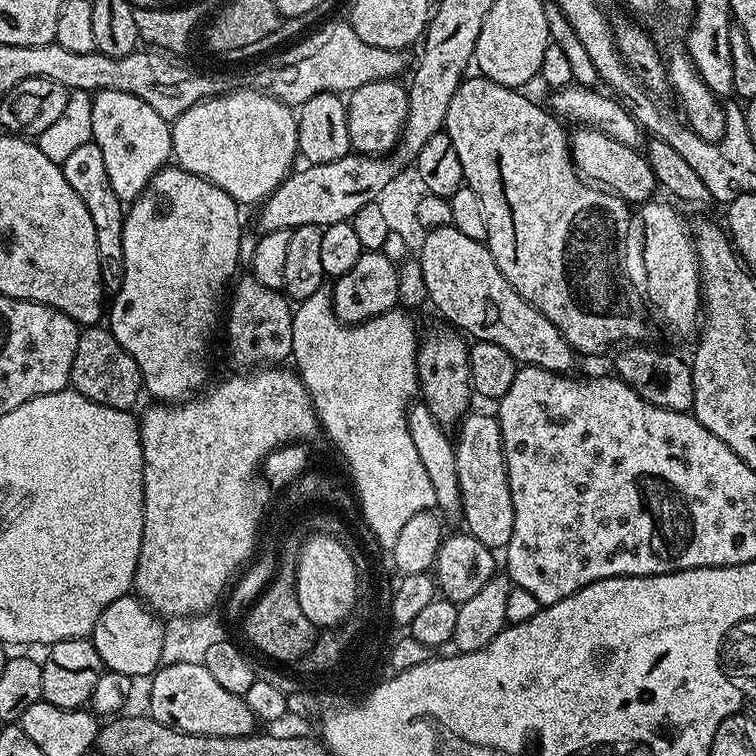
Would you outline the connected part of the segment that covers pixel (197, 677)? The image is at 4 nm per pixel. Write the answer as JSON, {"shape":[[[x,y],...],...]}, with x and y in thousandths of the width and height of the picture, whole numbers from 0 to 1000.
{"shape":[[[234,872],[230,878],[218,878],[201,890],[198,907],[198,946],[216,960],[233,963],[246,971],[283,971],[294,976],[315,976],[331,974],[340,967],[341,954],[336,944],[331,944],[331,934],[325,934],[321,921],[304,918],[272,886],[267,876],[259,878],[254,873]]]}

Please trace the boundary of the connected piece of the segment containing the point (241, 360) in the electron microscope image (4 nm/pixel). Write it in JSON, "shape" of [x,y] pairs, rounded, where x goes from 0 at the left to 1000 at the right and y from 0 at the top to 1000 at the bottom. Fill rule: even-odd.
{"shape":[[[332,362],[320,365],[311,372],[299,402],[302,476],[312,489],[343,489],[374,483],[386,470],[388,403],[374,385],[347,378],[347,373]]]}

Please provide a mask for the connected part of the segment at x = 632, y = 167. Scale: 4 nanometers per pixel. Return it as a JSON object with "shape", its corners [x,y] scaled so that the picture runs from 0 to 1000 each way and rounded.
{"shape":[[[767,167],[761,173],[754,180],[754,194],[771,237],[806,254],[813,254],[836,272],[851,271],[869,258],[868,231],[856,205],[833,193],[823,193],[823,188],[812,188],[812,183],[802,183],[802,177],[796,177],[791,169]]]}

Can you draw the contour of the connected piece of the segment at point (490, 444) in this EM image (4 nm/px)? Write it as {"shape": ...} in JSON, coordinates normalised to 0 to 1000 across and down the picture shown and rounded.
{"shape":[[[624,542],[608,557],[602,571],[606,648],[611,653],[611,689],[615,693],[612,697],[619,708],[632,712],[632,717],[644,725],[671,726],[675,706],[680,706],[680,664],[675,659],[661,560],[649,544]]]}

